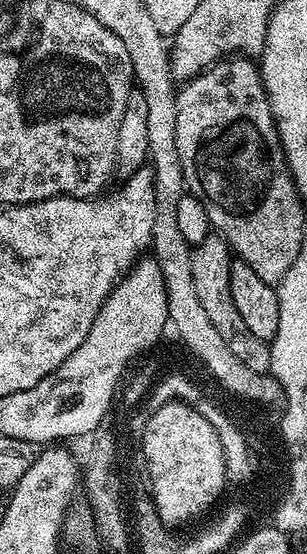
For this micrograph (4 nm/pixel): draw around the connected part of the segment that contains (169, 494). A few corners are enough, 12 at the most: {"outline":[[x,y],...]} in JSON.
{"outline":[[188,403],[151,411],[141,449],[166,527],[227,487],[219,433]]}

